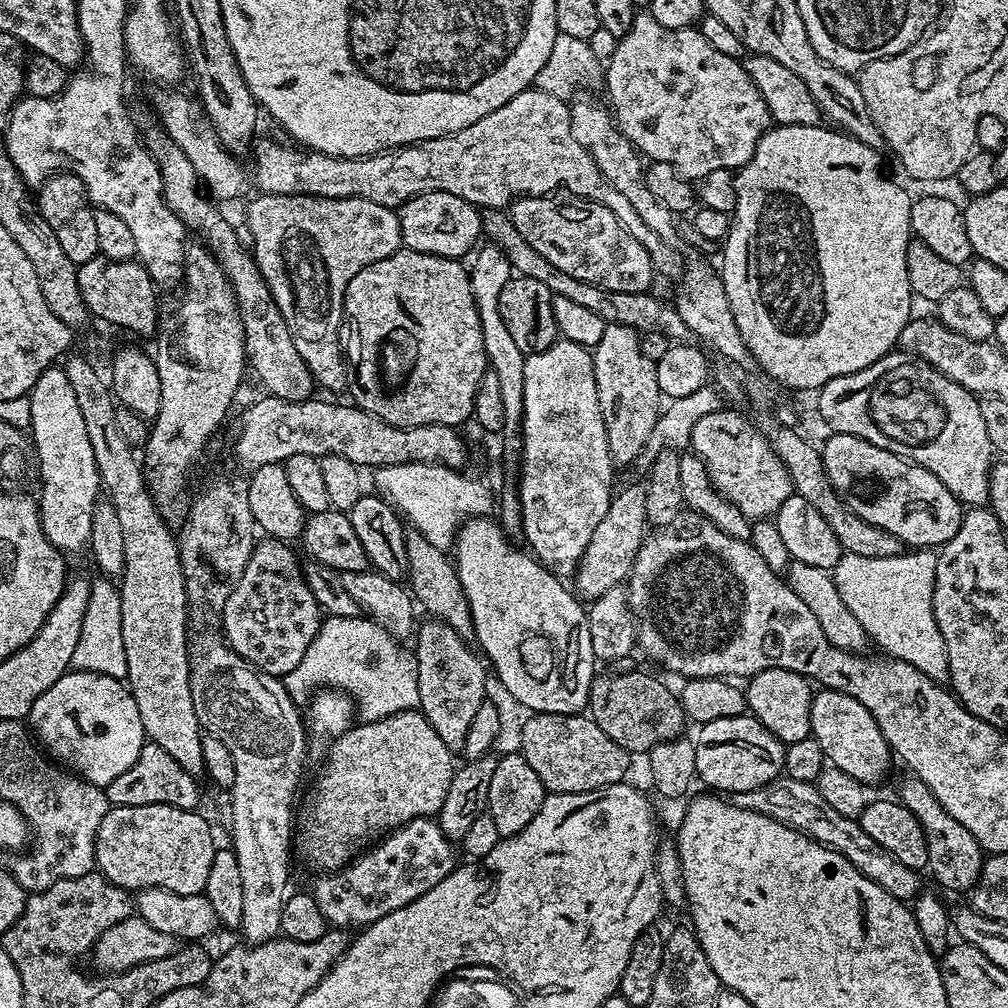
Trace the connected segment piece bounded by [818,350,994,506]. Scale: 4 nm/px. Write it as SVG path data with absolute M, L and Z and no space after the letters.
M893 350L854 374L834 378L819 389L818 416L823 423L825 420L829 424L832 432L857 436L930 470L930 474L934 474L961 505L987 505L988 471L992 469L994 453L990 434L986 434L986 418L982 418L980 400L949 376L943 376L928 361L910 356L903 350Z

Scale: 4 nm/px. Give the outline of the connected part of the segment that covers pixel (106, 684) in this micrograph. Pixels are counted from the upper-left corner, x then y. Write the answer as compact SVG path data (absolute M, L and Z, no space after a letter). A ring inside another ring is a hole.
M65 672L62 678L58 678L58 682L54 682L54 686L50 686L50 690L46 690L46 694L34 702L27 719L32 720L30 728L35 739L57 765L103 789L107 789L108 784L118 778L118 774L130 770L130 766L138 762L138 754L146 743L142 714L138 714L138 702L134 702L127 683L97 672Z

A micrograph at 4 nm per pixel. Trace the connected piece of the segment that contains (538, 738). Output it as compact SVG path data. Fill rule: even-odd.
M537 712L527 717L524 729L520 732L520 755L530 762L534 774L542 778L545 789L554 792L593 792L599 788L609 788L612 784L621 783L628 772L630 753L614 738L609 738L592 721L591 715L550 714Z

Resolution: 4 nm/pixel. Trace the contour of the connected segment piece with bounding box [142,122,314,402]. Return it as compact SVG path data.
M152 122L145 128L143 125L142 139L144 147L154 158L162 174L166 206L180 219L185 229L192 231L193 228L201 236L197 237L212 249L213 256L222 266L234 290L236 305L242 318L244 354L251 375L253 372L260 379L263 391L269 396L276 396L286 402L302 402L309 399L313 395L312 388L314 389L312 375L306 362L302 362L302 354L294 350L294 338L290 338L290 330L286 330L286 320L282 318L251 251L244 249L243 252L240 249L239 234L232 229L230 221L224 220L223 214L215 208L217 205L198 187L198 177L194 166L190 166L190 158L186 158L186 154L182 154L182 150L174 146L174 142L164 133L159 123Z

